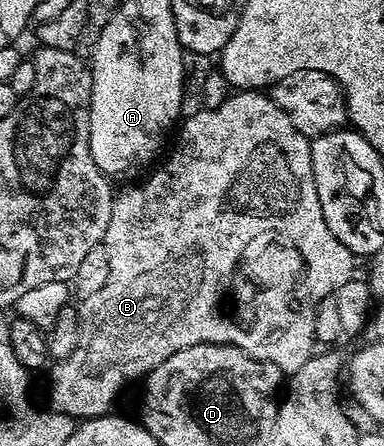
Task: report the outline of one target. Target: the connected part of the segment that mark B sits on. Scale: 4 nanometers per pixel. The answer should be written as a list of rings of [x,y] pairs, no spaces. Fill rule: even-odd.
[[[256,90],[230,93],[223,104],[202,108],[195,112],[195,116],[184,119],[176,134],[177,143],[174,144],[173,151],[172,146],[168,151],[169,159],[146,182],[116,191],[111,220],[107,223],[103,243],[107,248],[107,256],[111,259],[111,273],[107,276],[107,284],[103,284],[103,288],[100,292],[95,292],[95,296],[80,303],[76,348],[70,355],[48,367],[48,405],[75,420],[99,418],[110,413],[114,409],[113,401],[120,396],[121,389],[128,382],[136,383],[144,379],[155,367],[163,364],[167,356],[175,356],[175,352],[203,342],[234,346],[247,352],[252,358],[275,364],[283,372],[303,368],[303,364],[307,364],[307,360],[315,352],[315,316],[320,302],[325,297],[336,295],[337,290],[354,277],[355,255],[337,239],[331,228],[327,228],[327,220],[323,220],[323,204],[319,204],[315,172],[311,168],[310,139],[305,138],[303,132],[295,128],[295,124],[291,124],[291,116],[287,116],[287,112],[283,112],[283,108],[279,108],[279,104],[275,104],[268,93]]]

